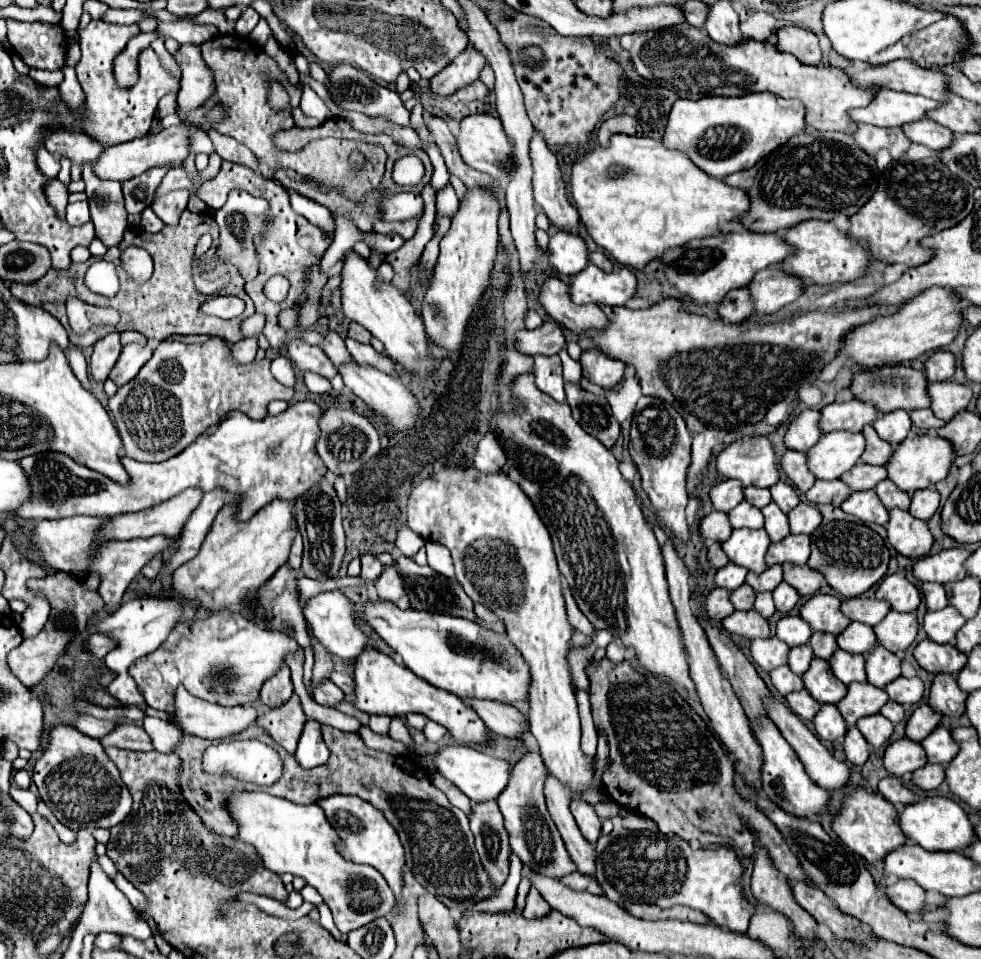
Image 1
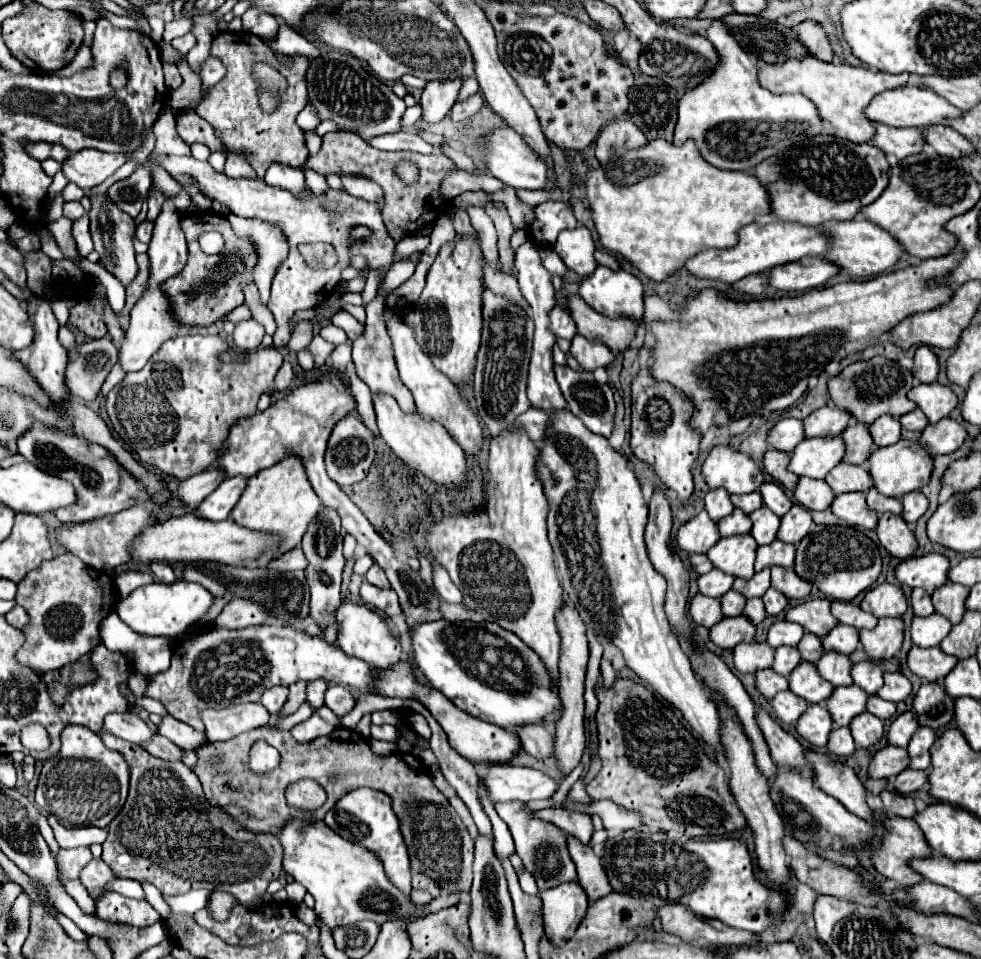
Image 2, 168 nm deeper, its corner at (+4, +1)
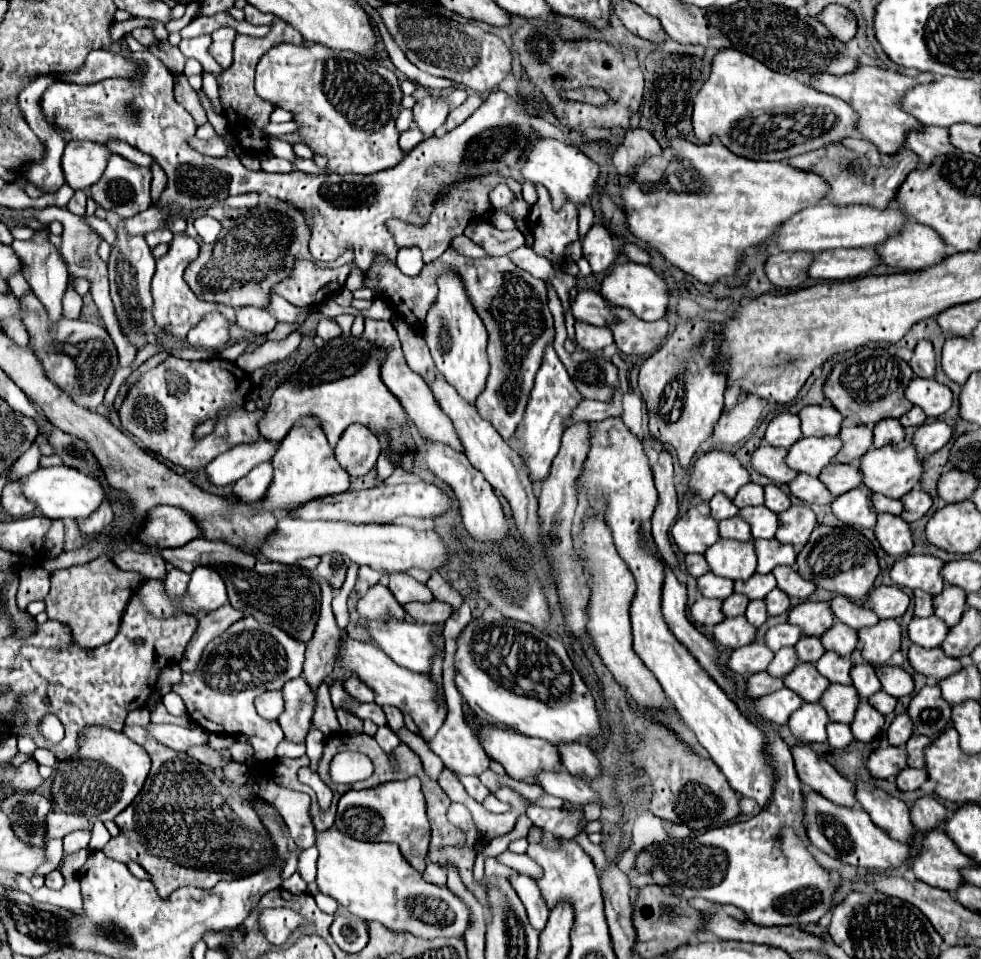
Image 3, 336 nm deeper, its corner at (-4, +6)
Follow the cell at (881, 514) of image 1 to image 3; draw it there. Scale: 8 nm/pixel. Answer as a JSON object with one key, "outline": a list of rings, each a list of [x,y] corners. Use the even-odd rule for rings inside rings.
{"outline":[[[858,486],[838,496],[830,506],[838,520],[854,528],[873,529],[876,526],[877,514],[870,504],[872,492],[866,486]]]}

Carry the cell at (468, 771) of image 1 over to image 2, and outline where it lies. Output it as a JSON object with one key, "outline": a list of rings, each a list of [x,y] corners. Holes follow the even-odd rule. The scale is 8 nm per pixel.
{"outline":[[[512,763],[490,765],[488,773],[480,779],[480,783],[484,785],[488,799],[492,803],[512,801],[512,799],[524,803],[532,799],[548,799],[558,789],[556,781],[544,775],[542,771]]]}

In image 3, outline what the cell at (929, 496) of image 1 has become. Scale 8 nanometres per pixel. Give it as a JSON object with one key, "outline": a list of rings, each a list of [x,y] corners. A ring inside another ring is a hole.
{"outline":[[[920,488],[910,490],[910,492],[902,498],[902,502],[904,502],[904,514],[900,514],[900,516],[902,516],[906,522],[920,520],[920,518],[930,510],[930,506],[932,506],[932,498],[930,498],[926,492],[922,492]]]}

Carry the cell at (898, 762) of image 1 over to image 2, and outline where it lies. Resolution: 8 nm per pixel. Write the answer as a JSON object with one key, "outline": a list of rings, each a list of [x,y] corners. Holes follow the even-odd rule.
{"outline":[[[886,745],[884,749],[880,749],[868,769],[868,775],[872,779],[890,779],[896,777],[898,773],[902,773],[904,769],[910,767],[910,759],[908,759],[908,751],[894,747],[894,745]]]}

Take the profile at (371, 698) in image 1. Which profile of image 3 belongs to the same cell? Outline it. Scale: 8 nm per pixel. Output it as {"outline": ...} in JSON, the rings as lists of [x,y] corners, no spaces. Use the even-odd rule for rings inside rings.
{"outline":[[[466,718],[470,722],[470,726],[474,728],[476,736],[480,738],[480,744],[484,746],[486,754],[500,762],[506,768],[506,774],[516,778],[516,780],[524,780],[528,784],[536,784],[536,774],[540,774],[540,770],[560,770],[562,762],[560,762],[560,754],[558,748],[552,746],[550,742],[544,742],[540,738],[528,738],[522,734],[516,734],[512,730],[500,730],[496,726],[480,726],[480,720],[474,718]]]}

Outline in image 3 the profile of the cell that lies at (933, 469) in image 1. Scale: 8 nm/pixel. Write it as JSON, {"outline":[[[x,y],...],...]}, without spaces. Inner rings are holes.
{"outline":[[[904,444],[904,446],[884,446],[884,448],[870,448],[868,454],[864,454],[864,458],[860,458],[860,472],[862,472],[862,482],[866,488],[870,488],[872,492],[884,494],[888,498],[902,498],[904,494],[908,494],[912,488],[916,488],[920,484],[920,476],[922,476],[922,464],[916,458],[916,450],[912,448],[912,444]]]}

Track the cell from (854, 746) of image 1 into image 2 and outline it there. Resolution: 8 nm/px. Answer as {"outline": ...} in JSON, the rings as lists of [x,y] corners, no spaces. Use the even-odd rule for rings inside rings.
{"outline":[[[838,727],[830,733],[828,751],[834,753],[834,755],[840,755],[840,757],[848,757],[856,751],[856,743],[854,743],[852,733],[850,733],[848,727]]]}

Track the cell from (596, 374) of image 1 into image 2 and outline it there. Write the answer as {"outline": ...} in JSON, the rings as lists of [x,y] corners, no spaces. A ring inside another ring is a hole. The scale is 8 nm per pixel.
{"outline":[[[576,335],[572,339],[570,353],[586,371],[594,371],[598,367],[610,367],[616,359],[616,355],[606,345],[592,343],[592,341],[584,339],[582,335]]]}

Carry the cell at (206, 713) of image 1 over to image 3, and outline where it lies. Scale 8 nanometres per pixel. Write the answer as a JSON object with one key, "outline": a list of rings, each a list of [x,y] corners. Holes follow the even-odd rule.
{"outline":[[[268,690],[256,698],[256,710],[266,720],[278,720],[284,712],[284,696],[280,690]]]}

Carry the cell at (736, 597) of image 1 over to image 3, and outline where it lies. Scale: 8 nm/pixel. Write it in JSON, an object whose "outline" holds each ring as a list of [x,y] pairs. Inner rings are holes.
{"outline":[[[732,594],[728,596],[724,602],[722,602],[722,612],[726,618],[734,618],[734,616],[742,616],[746,612],[746,606],[748,606],[748,598],[744,594]]]}

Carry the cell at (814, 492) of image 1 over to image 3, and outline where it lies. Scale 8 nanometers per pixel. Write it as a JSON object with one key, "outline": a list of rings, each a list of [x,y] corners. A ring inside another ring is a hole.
{"outline":[[[798,474],[792,482],[788,482],[790,492],[802,500],[804,504],[830,504],[832,502],[832,494],[828,492],[828,488],[824,488],[824,484],[818,478],[812,478],[808,474]]]}

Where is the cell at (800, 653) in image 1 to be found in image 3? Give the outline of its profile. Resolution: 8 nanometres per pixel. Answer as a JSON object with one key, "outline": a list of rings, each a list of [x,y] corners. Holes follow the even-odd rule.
{"outline":[[[784,648],[784,650],[778,650],[774,654],[774,660],[768,664],[766,672],[774,678],[784,678],[786,674],[790,674],[794,670],[796,664],[798,664],[796,650],[794,648]]]}

